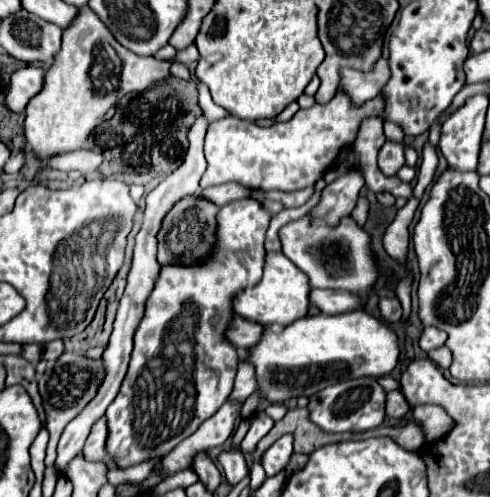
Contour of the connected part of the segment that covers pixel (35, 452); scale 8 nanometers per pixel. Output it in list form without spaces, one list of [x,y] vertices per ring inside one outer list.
[[[42,428],[40,434],[36,436],[32,448],[30,448],[30,456],[32,456],[32,470],[36,474],[36,478],[40,480],[44,474],[44,452],[46,452],[46,442],[48,442],[48,430]]]

